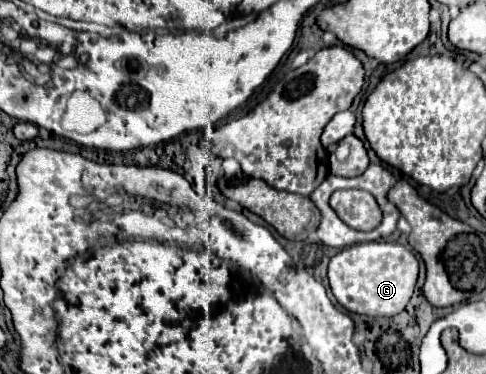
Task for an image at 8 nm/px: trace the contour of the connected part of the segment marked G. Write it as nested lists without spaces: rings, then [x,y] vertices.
[[[358,243],[342,249],[330,259],[328,279],[334,297],[348,311],[368,317],[390,317],[400,313],[414,293],[418,259],[410,248],[402,247],[400,243]]]

